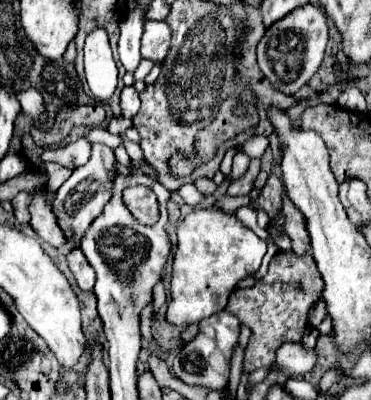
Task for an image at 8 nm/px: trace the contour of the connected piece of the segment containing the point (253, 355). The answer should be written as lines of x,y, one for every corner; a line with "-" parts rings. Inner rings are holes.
278,252
264,278
252,288
238,288
230,294
226,310
236,314
244,326
252,330
250,342
244,352
242,372
250,374
258,368
270,368
276,360
276,348
282,342
300,342
308,326
308,312
320,300
322,294
322,276
316,268
316,262
310,254
296,256
294,252

